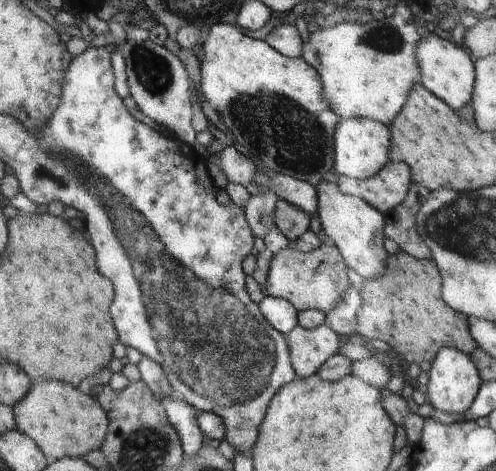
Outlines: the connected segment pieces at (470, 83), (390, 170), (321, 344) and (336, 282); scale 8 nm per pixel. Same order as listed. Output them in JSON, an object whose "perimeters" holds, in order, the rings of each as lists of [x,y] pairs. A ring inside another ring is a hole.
{"perimeters":[[[[423,32],[417,51],[417,61],[420,67],[420,84],[424,85],[432,94],[444,100],[450,108],[458,110],[468,104],[472,98],[475,85],[475,64],[461,46],[454,45],[448,40]]],[[[388,161],[374,176],[358,179],[339,175],[334,180],[345,195],[364,200],[383,215],[395,209],[406,198],[410,186],[410,170],[404,162]]],[[[326,324],[313,329],[296,325],[285,337],[292,368],[300,378],[316,375],[328,357],[339,352],[344,340]]],[[[323,242],[309,253],[292,245],[274,254],[264,291],[271,297],[288,300],[297,311],[316,309],[328,314],[332,309],[337,309],[338,302],[350,286],[347,266],[338,247],[332,242]]]]}

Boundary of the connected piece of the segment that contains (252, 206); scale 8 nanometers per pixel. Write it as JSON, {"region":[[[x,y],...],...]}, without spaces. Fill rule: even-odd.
{"region":[[[269,187],[260,195],[251,195],[244,206],[245,219],[253,236],[264,238],[266,233],[274,226],[275,202],[277,194]]]}

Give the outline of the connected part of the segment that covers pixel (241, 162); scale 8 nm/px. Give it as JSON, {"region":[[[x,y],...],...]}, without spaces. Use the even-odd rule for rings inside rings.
{"region":[[[225,147],[221,151],[218,165],[228,181],[239,185],[248,185],[256,173],[254,162],[234,147]]]}

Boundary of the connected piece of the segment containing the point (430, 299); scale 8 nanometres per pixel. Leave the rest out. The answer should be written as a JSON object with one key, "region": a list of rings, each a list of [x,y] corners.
{"region":[[[402,249],[389,254],[379,277],[363,279],[361,301],[356,311],[356,338],[368,343],[374,339],[388,342],[398,350],[404,366],[433,362],[436,353],[444,347],[461,350],[467,355],[477,347],[470,334],[468,316],[444,304],[440,294],[440,274],[432,258],[416,260]]]}

